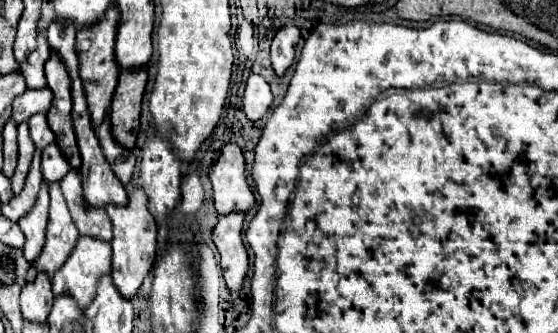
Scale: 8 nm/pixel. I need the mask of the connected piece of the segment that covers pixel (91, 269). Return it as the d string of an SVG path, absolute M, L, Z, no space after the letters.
M80 235L78 243L72 249L72 253L68 255L64 265L52 277L54 295L68 293L68 295L72 295L76 299L76 303L80 303L80 307L88 307L88 301L92 301L94 295L96 295L96 283L98 283L100 275L108 275L110 269L112 269L110 259L112 259L110 243L88 237L88 235Z

